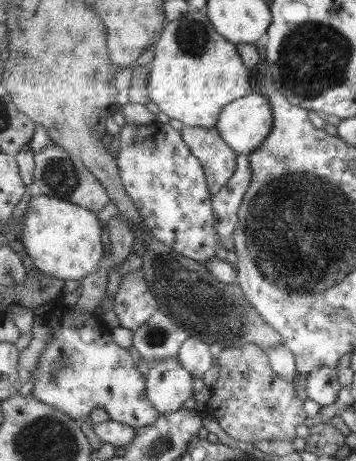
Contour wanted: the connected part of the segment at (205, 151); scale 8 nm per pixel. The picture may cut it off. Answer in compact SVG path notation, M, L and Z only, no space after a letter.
M183 125L181 129L183 140L189 145L194 156L205 167L206 180L209 183L210 194L216 195L225 188L228 179L234 172L234 151L226 145L218 128L203 128Z

